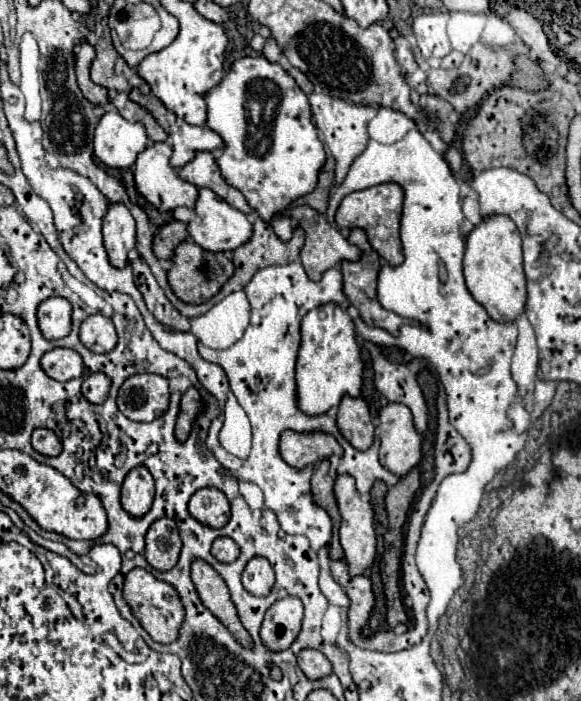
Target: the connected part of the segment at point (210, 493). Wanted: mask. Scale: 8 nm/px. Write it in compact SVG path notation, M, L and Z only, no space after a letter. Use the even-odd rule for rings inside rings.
M202 488L198 490L188 504L190 514L212 528L222 528L230 520L230 504L222 490L218 488Z

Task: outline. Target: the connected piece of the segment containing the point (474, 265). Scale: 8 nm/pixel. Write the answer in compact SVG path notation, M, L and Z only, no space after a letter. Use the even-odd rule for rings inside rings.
M504 214L484 218L466 238L464 276L468 290L492 320L516 320L526 306L526 278L522 270L522 242L516 224Z

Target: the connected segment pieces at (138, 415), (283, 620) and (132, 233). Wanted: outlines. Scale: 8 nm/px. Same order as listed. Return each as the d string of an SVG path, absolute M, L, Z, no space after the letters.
M134 374L118 392L118 408L130 420L152 422L160 418L170 404L168 378L158 374Z
M286 596L272 604L262 622L262 642L272 650L286 650L298 636L302 624L302 602L296 596Z
M122 202L108 206L102 234L110 264L116 268L124 268L124 264L128 264L128 252L136 244L136 226L130 210Z

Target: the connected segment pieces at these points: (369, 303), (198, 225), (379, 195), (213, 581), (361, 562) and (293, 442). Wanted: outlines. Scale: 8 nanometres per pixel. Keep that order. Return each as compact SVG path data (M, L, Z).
M368 256L358 262L344 262L340 268L344 276L344 294L360 310L362 320L368 326L380 326L392 334L398 334L402 318L384 310L376 298L376 280L380 268L378 260L372 260Z
M200 188L200 196L198 196L194 212L198 218L188 224L188 232L190 232L190 238L196 244L200 244L204 250L210 250L210 252L236 250L238 246L246 244L252 236L252 224L248 216L232 208L226 200L220 200L220 196L216 196L210 188Z
M378 184L366 190L358 190L348 194L338 212L336 212L336 224L340 228L364 228L368 234L370 246L392 266L402 264L402 242L400 242L400 216L402 216L402 202L404 202L404 190L400 184Z
M196 560L196 564L192 564L192 580L196 584L196 590L198 590L204 606L232 632L232 636L244 648L254 648L250 634L246 632L246 628L242 626L242 622L236 614L236 606L230 598L228 586L218 576L218 572L204 560Z
M340 474L334 484L338 508L342 514L342 524L340 524L340 544L344 548L344 560L348 562L348 568L352 576L362 574L368 566L372 566L376 558L376 530L374 530L374 510L370 502L362 502L356 482L350 474Z
M284 430L280 436L280 456L294 468L314 466L316 462L330 458L332 454L342 456L342 446L332 434L326 432L294 432Z

